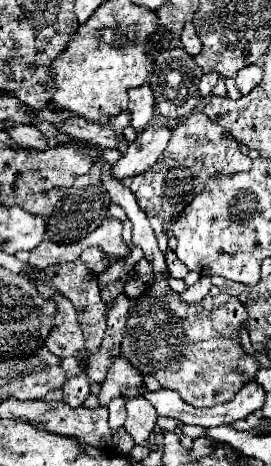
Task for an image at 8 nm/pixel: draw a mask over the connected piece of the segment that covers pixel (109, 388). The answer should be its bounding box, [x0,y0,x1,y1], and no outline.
[100,355,142,407]

